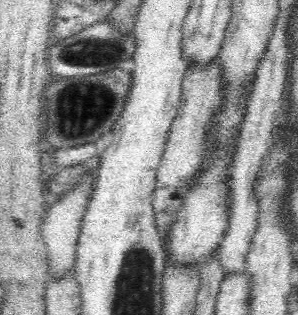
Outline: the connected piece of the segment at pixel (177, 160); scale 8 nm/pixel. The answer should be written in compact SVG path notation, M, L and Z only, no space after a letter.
M214 60L206 68L189 68L185 72L182 81L181 103L178 114L171 124L167 143L159 162L155 189L153 192L153 209L155 214L155 225L162 234L163 240L170 230L170 224L182 204L184 194L190 188L192 178L196 176L198 170L202 170L204 160L208 156L208 145L204 134L210 128L210 120L214 118L216 108L220 106L220 90L222 90L222 71Z

